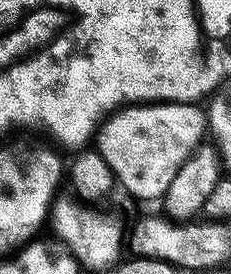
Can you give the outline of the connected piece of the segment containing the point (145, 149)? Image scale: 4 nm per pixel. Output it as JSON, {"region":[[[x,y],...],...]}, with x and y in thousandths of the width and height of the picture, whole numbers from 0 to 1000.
{"region":[[[619,372],[528,387],[472,431],[446,434],[416,485],[416,551],[489,628],[498,661],[545,701],[567,701],[597,730],[684,730],[714,719],[727,679],[745,679],[745,650],[762,650],[762,620],[797,606],[814,573],[879,522],[900,482],[900,423],[857,398],[853,376],[740,380],[732,372]]]}

